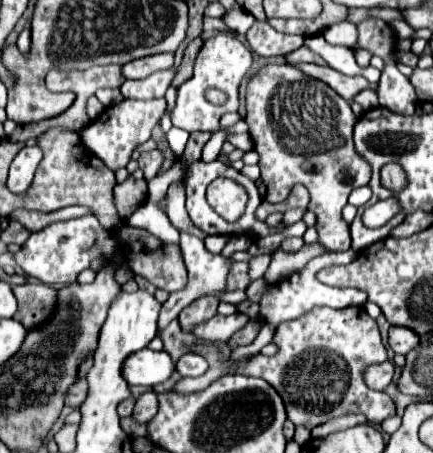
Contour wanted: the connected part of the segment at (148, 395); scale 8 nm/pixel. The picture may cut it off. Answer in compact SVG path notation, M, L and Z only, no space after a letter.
M145 392L137 398L135 402L135 410L133 410L133 418L139 424L147 424L153 416L157 414L157 394L155 392Z

